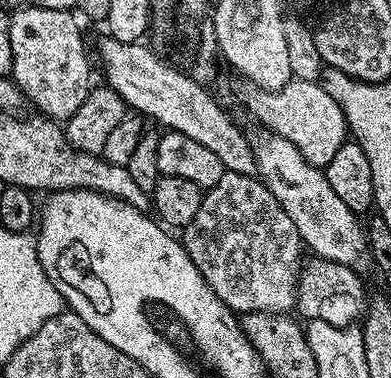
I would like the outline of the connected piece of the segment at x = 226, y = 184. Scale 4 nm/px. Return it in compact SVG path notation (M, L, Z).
M232 170L223 173L221 180L217 180L217 184L213 184L213 188L204 193L201 200L201 208L197 208L197 216L193 216L193 220L188 226L182 227L181 241L184 248L187 249L189 260L193 260L193 264L197 264L197 268L201 272L203 279L209 284L209 288L213 288L215 295L230 310L236 311L240 315L252 314L253 312L285 314L295 310L296 286L299 282L301 267L301 257L299 258L299 250L301 251L299 233L293 224L293 220L289 220L285 208L281 208L281 204L273 196L273 192L269 192L269 188L258 177L249 174L238 174Z

